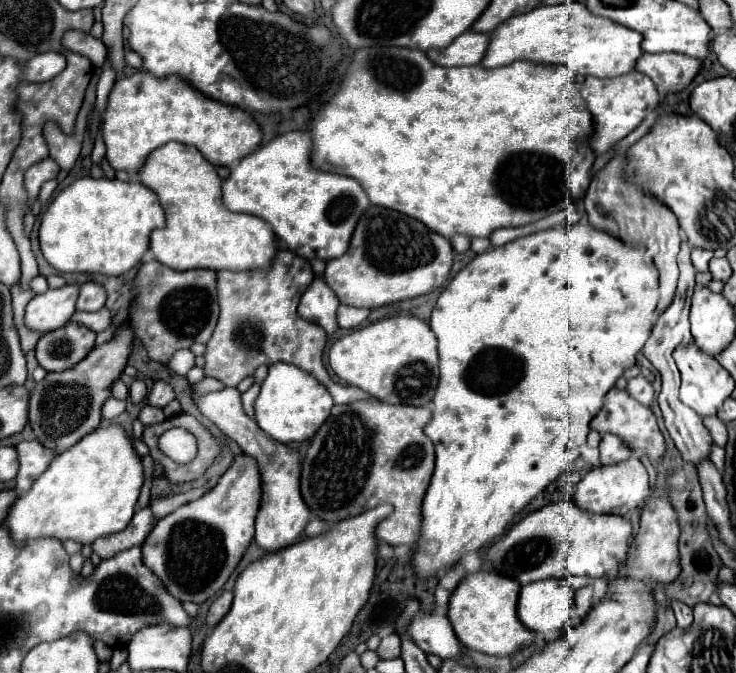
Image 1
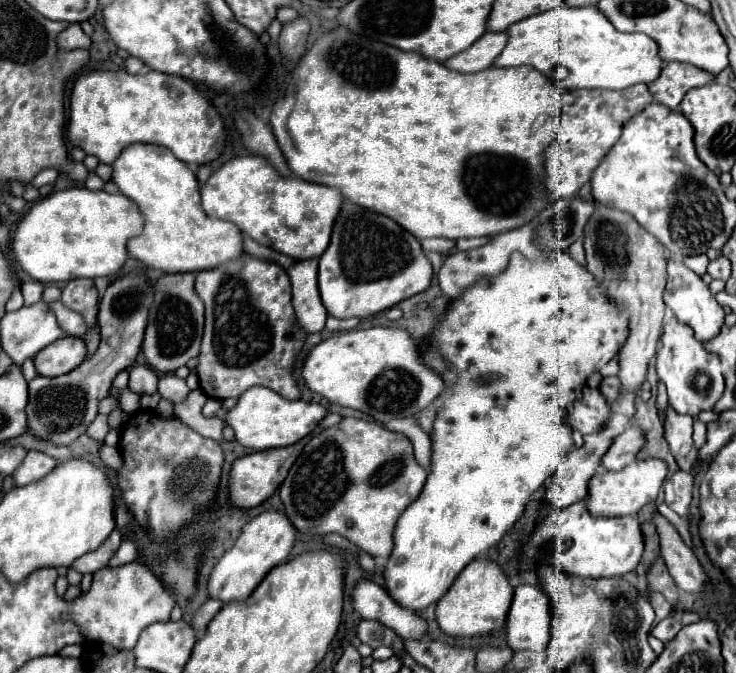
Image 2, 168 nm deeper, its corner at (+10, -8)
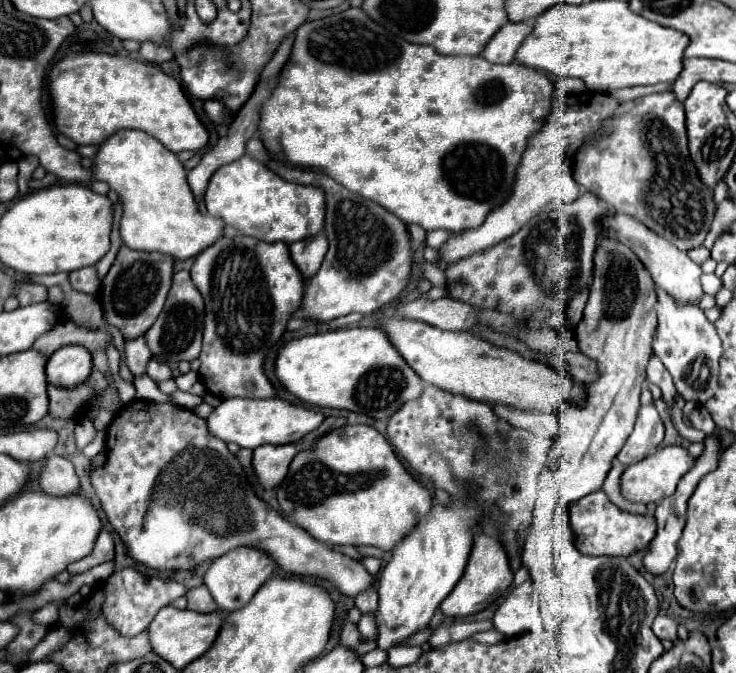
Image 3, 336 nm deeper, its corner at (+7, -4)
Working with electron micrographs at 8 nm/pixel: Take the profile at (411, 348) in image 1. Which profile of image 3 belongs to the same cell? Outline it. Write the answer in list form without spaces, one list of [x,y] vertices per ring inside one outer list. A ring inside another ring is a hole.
[[[349,327],[291,339],[277,351],[275,373],[291,395],[309,405],[347,409],[383,421],[423,391],[423,381],[375,327]]]

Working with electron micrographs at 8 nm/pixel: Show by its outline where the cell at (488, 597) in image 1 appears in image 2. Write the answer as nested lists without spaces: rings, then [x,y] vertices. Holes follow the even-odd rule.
[[[474,559],[456,577],[456,583],[452,583],[448,595],[444,595],[440,603],[436,603],[436,621],[440,629],[450,637],[472,639],[472,637],[492,635],[504,629],[504,619],[508,615],[512,595],[514,589],[496,563],[486,559]]]

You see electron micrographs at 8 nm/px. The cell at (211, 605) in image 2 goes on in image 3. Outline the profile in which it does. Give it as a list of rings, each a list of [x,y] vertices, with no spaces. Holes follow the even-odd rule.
[[[205,585],[195,587],[195,589],[189,589],[185,597],[189,601],[187,607],[193,609],[193,611],[199,611],[199,613],[213,613],[213,611],[217,611],[217,605],[215,605],[215,601],[213,601],[213,597],[207,591]]]

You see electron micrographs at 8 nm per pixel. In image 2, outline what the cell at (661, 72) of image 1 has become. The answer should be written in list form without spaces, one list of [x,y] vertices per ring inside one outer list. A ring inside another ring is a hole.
[[[672,61],[672,63],[664,63],[660,77],[646,85],[648,85],[648,91],[656,103],[674,109],[680,105],[686,91],[690,91],[692,87],[706,85],[712,79],[714,79],[714,75],[710,75],[704,69],[698,69],[688,63]]]

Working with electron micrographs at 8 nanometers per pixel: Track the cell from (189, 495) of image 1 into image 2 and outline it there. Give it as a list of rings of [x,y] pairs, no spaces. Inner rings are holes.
[[[124,539],[122,541],[122,545],[120,545],[120,549],[116,551],[116,555],[110,559],[110,567],[114,567],[114,565],[124,565],[124,563],[128,563],[128,561],[134,561],[134,559],[138,559],[138,545],[132,541],[132,539]]]

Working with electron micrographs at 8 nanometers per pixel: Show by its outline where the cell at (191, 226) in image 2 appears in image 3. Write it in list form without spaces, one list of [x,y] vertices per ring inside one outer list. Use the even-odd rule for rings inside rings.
[[[117,131],[115,135],[107,137],[93,157],[93,169],[91,175],[95,175],[95,181],[105,181],[121,199],[123,203],[123,215],[119,221],[119,233],[127,247],[137,251],[159,251],[167,253],[175,259],[189,259],[199,255],[203,249],[213,245],[221,233],[223,233],[223,221],[199,213],[193,193],[187,185],[187,173],[177,159],[175,153],[167,151],[157,139],[147,135],[145,131]]]

